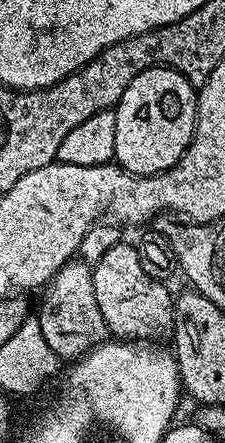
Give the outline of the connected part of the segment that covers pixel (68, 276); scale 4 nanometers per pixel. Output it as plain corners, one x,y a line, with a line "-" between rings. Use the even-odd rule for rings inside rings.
79,261
63,263
55,277
47,283
44,293
38,312
42,334
46,336
50,349
54,349
62,361
75,361
109,338
102,309
98,309
98,301
94,298
92,267
89,264

